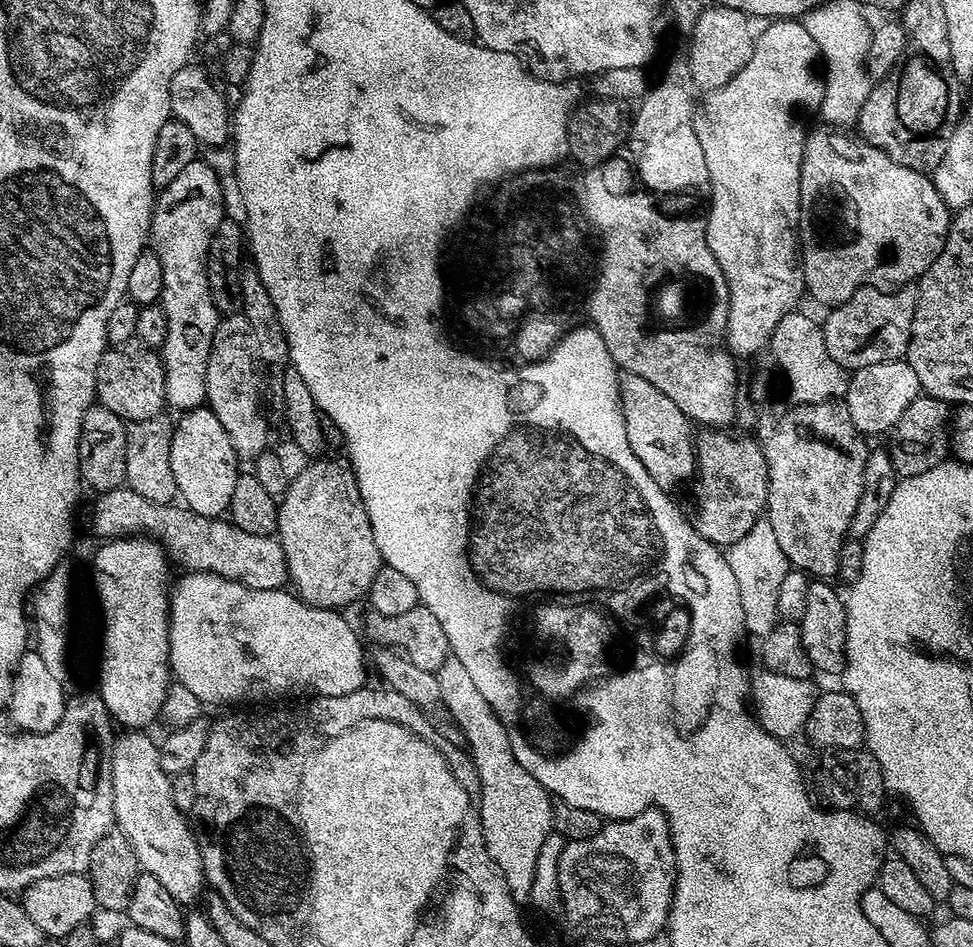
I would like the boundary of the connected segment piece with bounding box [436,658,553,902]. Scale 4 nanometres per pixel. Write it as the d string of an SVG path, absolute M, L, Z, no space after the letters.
M450 658L440 667L436 677L447 715L452 715L457 726L464 731L463 743L480 779L483 847L488 847L487 855L504 875L512 897L518 902L527 901L532 894L534 870L540 852L548 840L548 833L553 831L550 793L530 773L522 770L514 758L505 721L497 716L486 698L482 698L482 690L474 686L466 666Z

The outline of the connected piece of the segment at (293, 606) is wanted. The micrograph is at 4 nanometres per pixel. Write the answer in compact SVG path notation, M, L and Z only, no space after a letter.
M189 571L176 584L176 589L170 592L170 611L168 614L168 662L173 677L186 690L198 694L198 698L205 704L232 704L235 700L264 700L267 696L280 696L283 692L292 692L295 688L309 688L309 693L317 696L341 696L350 694L354 690L365 687L364 660L366 664L366 652L360 649L361 637L343 620L339 611L331 608L313 608L305 604L299 596L288 590L254 590L242 586L233 580L227 580L216 576L212 572Z

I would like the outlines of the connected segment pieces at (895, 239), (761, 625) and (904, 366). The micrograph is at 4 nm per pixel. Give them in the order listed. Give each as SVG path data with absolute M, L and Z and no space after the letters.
M828 130L832 132L816 132L807 137L800 153L800 182L798 185L798 201L800 200L800 221L795 221L794 228L800 231L798 236L798 267L802 273L802 284L808 292L820 304L835 306L846 302L862 288L878 288L881 290L900 290L903 284L919 281L924 271L931 266L936 259L937 251L942 243L942 237L948 231L950 209L940 197L935 183L925 173L915 172L898 162L894 162L882 150L878 150L873 144L868 144L862 138L855 135L843 136L843 131Z
M767 518L753 520L743 536L738 536L733 544L727 545L726 555L730 570L734 570L734 578L738 581L738 594L742 594L745 629L757 638L769 636L780 620L778 590L782 586L782 578L786 578L790 570L786 554L782 554L782 546L778 546L774 526L770 526Z
M907 359L878 362L851 373L846 393L846 403L850 410L850 418L854 422L857 433L871 438L879 432L891 433L892 427L906 414L906 406L921 395L918 374L908 365Z

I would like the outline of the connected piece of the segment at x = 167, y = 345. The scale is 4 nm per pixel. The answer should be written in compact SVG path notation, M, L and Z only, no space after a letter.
M204 158L192 160L190 166L185 166L179 172L178 178L174 178L174 182L170 182L170 186L159 189L152 206L150 248L157 262L160 263L158 304L164 311L168 327L168 333L162 345L162 352L164 352L162 396L167 407L169 404L170 407L177 408L177 413L180 414L201 407L208 398L208 387L204 381L204 375L208 369L214 334L222 319L221 313L216 311L208 285L208 247L212 231L223 219L225 219L225 215L220 177L217 176L214 169L209 167Z

